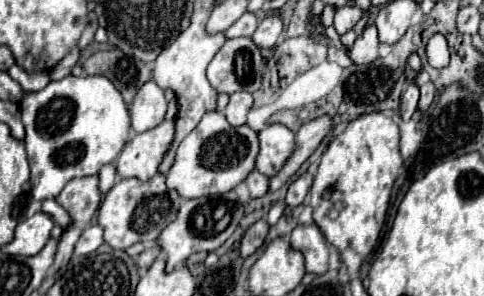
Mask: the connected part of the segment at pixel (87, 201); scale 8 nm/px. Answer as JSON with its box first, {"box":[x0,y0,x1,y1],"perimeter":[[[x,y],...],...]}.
{"box":[53,176,101,270],"perimeter":[[[83,176],[73,178],[63,192],[55,198],[71,216],[71,224],[63,230],[57,246],[57,256],[53,262],[53,270],[61,270],[67,266],[73,254],[73,246],[77,244],[77,238],[81,232],[91,224],[93,214],[97,212],[101,204],[101,192],[99,192],[99,176]]]}

